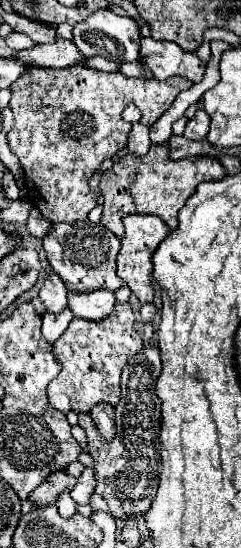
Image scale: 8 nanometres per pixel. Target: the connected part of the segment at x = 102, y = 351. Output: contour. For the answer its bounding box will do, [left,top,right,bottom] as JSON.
[47,302,143,414]

